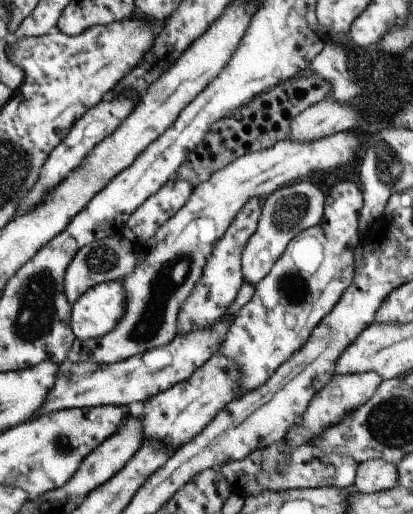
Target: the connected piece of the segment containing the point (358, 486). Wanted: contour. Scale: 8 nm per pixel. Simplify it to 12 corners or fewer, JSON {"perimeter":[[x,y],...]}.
{"perimeter":[[382,459],[357,464],[351,488],[362,494],[397,485],[395,467]]}

